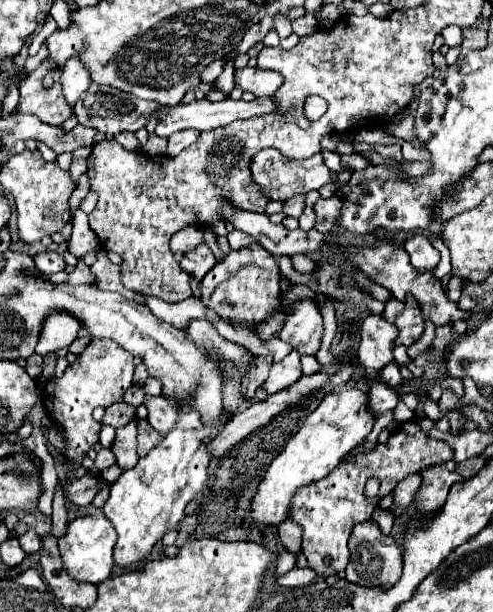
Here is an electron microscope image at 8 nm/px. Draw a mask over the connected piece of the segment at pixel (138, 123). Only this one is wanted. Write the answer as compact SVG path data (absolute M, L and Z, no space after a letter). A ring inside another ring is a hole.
M91 83L91 87L81 95L81 99L73 107L73 111L75 111L81 125L99 129L101 133L115 135L115 133L121 133L121 131L143 129L147 125L149 117L157 115L161 111L161 105L157 101L145 101L145 99L139 99L135 95L123 93L123 91L113 89L113 87L103 87L103 85Z

